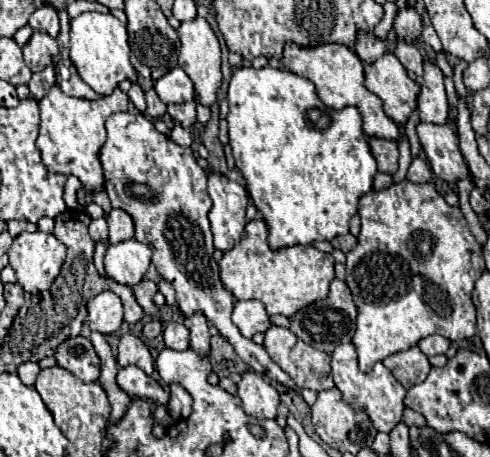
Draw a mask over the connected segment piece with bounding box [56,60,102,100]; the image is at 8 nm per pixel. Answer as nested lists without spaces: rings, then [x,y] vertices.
[[[62,60],[56,66],[56,86],[74,98],[86,98],[86,100],[98,100],[102,98],[102,94],[96,94],[88,84],[82,82],[82,78],[78,76],[74,64],[70,64],[70,60]]]

